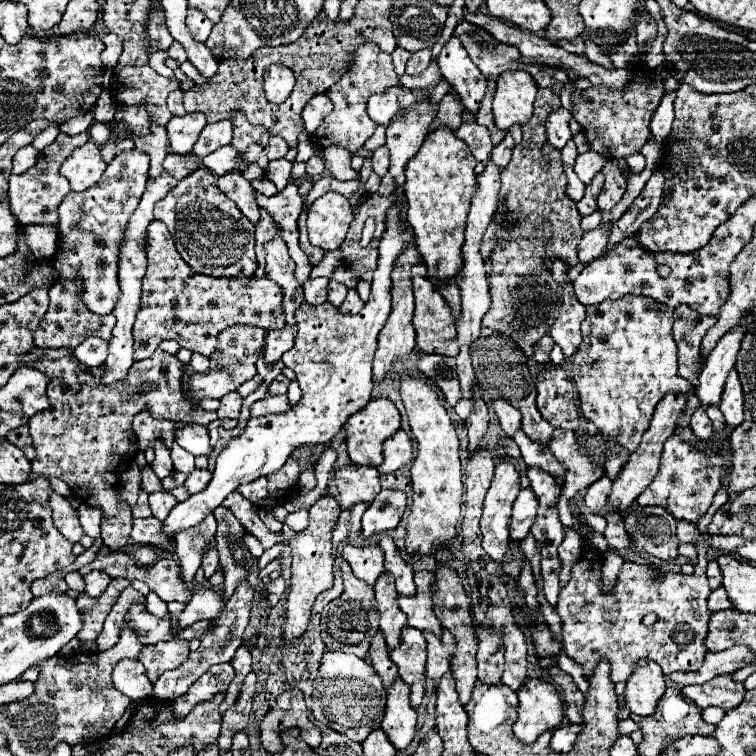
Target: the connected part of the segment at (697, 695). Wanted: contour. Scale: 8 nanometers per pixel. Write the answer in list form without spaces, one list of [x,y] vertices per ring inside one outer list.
[[[731,674],[717,676],[709,684],[703,686],[685,686],[683,696],[697,704],[697,708],[705,710],[707,706],[719,706],[723,710],[737,708],[745,696],[745,686],[741,682],[733,682]]]

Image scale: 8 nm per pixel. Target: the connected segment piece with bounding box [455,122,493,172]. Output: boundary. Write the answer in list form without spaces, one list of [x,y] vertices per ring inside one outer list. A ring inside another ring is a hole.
[[[465,122],[465,124],[459,126],[459,130],[455,132],[455,136],[461,138],[469,146],[469,150],[473,152],[473,156],[477,160],[475,172],[483,172],[485,162],[491,156],[491,148],[493,148],[487,128],[481,126],[481,124],[477,124],[477,122]]]

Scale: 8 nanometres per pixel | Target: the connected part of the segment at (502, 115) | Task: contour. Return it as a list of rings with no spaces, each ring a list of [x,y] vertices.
[[[507,70],[497,78],[493,98],[495,124],[509,130],[513,124],[525,124],[533,114],[537,84],[527,70]]]

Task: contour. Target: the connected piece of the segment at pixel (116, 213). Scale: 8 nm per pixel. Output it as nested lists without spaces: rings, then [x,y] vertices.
[[[137,148],[129,152],[121,152],[111,160],[99,184],[91,186],[85,192],[69,192],[59,206],[59,224],[57,224],[59,246],[57,246],[57,254],[51,260],[53,278],[55,280],[77,280],[79,278],[83,282],[81,300],[93,314],[111,314],[115,308],[115,300],[119,298],[119,282],[115,280],[115,272],[117,272],[121,240],[111,240],[111,236],[115,236],[115,232],[121,232],[121,238],[123,238],[123,228],[127,226],[129,216],[135,212],[145,192],[147,172],[149,172],[149,156],[145,152]]]

